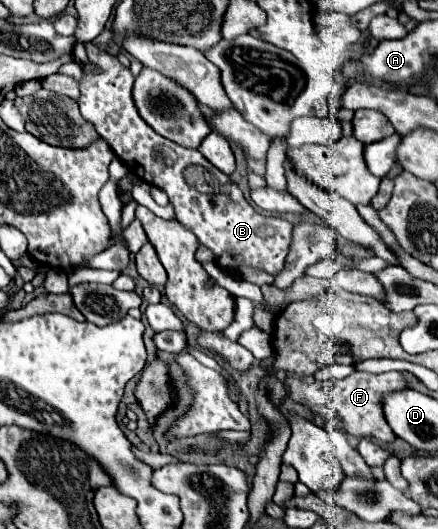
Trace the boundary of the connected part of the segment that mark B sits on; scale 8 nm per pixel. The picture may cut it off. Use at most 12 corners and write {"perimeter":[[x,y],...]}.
{"perimeter":[[96,44],[78,106],[226,272],[282,270],[292,224],[198,150],[162,138]]}

